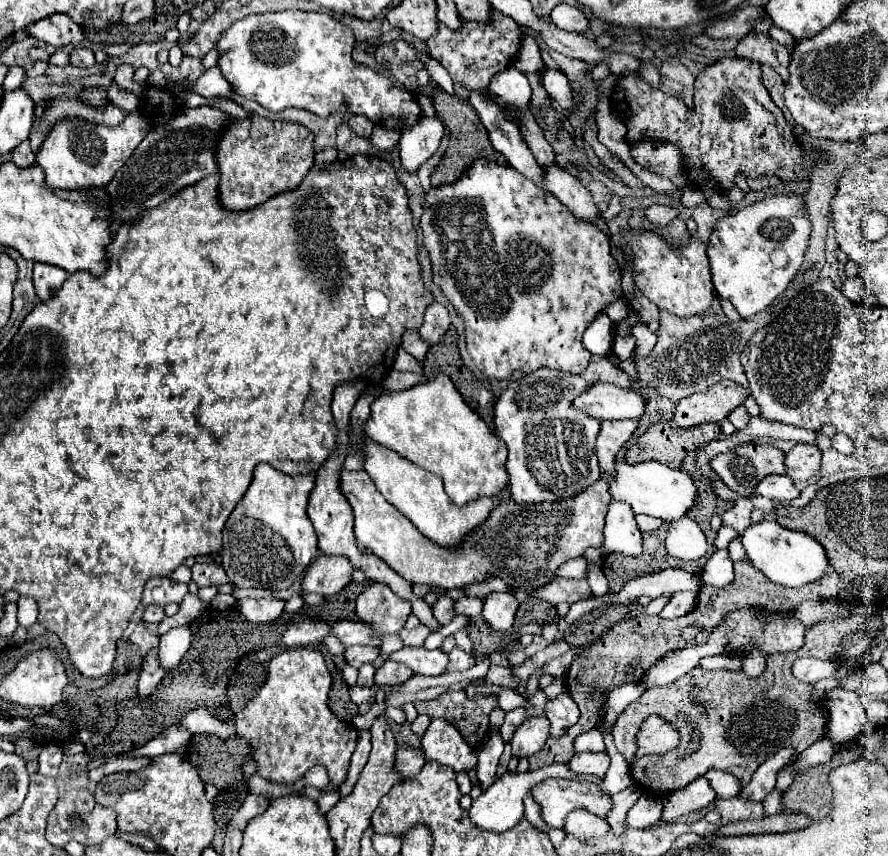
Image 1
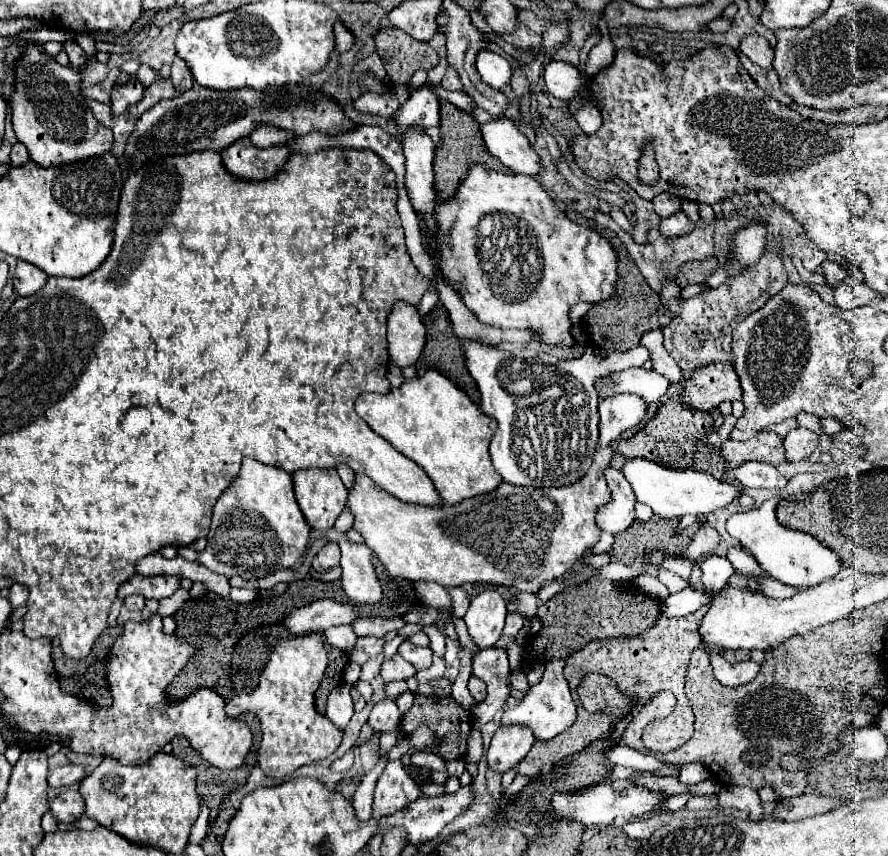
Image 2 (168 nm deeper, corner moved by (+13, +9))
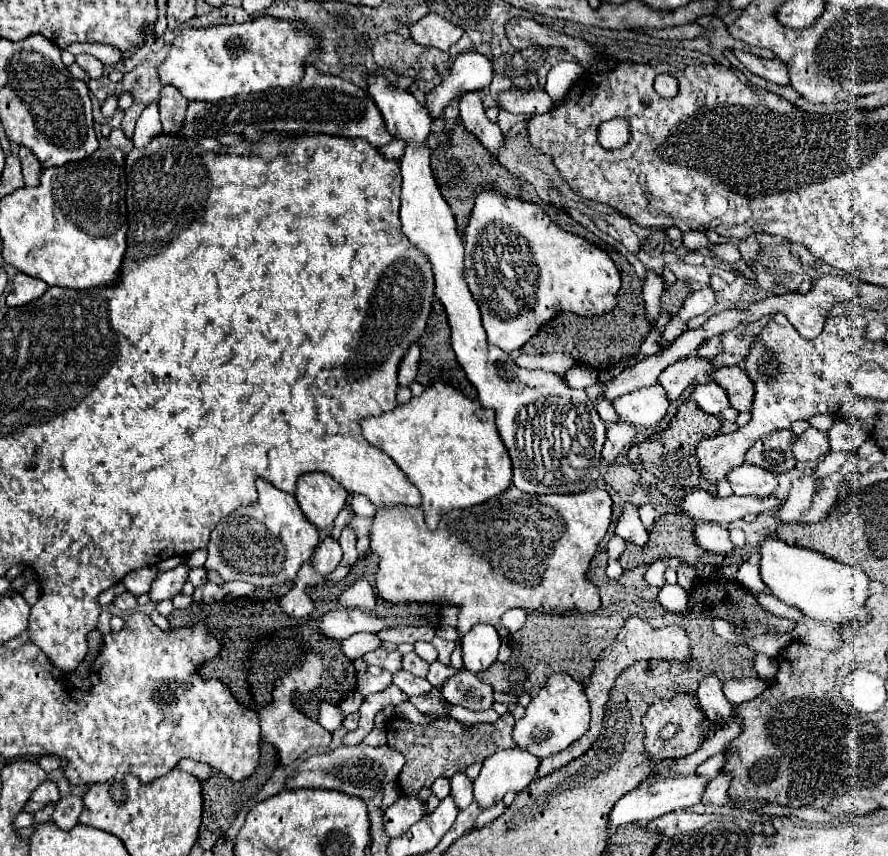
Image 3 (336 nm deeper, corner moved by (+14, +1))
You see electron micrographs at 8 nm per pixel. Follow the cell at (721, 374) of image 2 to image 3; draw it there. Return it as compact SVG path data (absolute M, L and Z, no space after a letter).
M741 366L719 368L717 374L713 374L713 380L727 390L729 404L731 404L737 412L751 412L755 386L753 386L751 378L747 376L745 368L741 368Z

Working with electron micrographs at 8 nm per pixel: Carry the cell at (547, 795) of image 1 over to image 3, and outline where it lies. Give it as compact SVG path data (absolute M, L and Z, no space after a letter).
M691 774L691 776L679 776L679 778L665 778L665 780L657 780L653 784L641 784L637 790L625 794L617 806L611 812L611 826L625 826L629 822L637 822L637 824L647 824L653 818L659 818L663 814L675 812L675 810L687 810L695 804L701 802L703 792L709 784L709 778L699 776L699 774Z

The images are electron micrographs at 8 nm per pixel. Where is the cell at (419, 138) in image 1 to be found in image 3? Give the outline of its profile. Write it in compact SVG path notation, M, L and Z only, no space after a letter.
M465 52L453 60L449 76L427 94L427 110L431 118L441 118L451 100L457 100L463 92L481 90L489 86L493 78L491 62L479 52Z

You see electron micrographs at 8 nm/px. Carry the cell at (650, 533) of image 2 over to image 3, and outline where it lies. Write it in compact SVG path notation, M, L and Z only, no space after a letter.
M665 514L665 516L661 516L657 522L655 522L655 526L649 530L649 542L647 542L647 546L643 546L643 548L639 548L639 546L633 546L633 544L627 544L627 550L623 552L623 556L619 558L619 562L621 562L621 566L625 568L625 570L633 570L633 568L637 568L637 566L641 566L641 564L651 564L651 562L655 562L655 560L667 560L667 558L671 558L671 556L677 556L679 560L683 560L683 562L687 562L689 566L693 566L693 568L697 568L699 564L715 564L715 566L727 566L727 565L740 565L743 562L743 558L741 558L741 554L739 552L735 552L735 554L713 554L713 552L707 552L707 550L703 550L699 544L697 544L697 540L695 540L695 520L691 520L691 518L683 518L681 514Z

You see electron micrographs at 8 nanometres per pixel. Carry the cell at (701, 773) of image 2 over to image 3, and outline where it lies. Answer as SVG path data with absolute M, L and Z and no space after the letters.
M723 750L723 752L719 752L717 756L711 756L711 758L707 758L705 762L701 762L701 764L697 766L697 774L705 774L707 778L715 778L715 776L723 770L725 760L727 760L727 754L725 754L725 750Z

